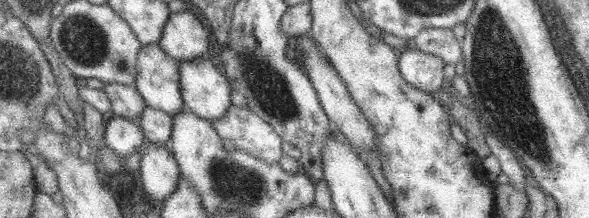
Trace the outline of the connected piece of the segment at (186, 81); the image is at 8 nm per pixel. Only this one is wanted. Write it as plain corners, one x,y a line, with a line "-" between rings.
210,54
180,63
181,89
186,108
212,122
228,115
233,106
230,96
233,88
229,77
210,60

